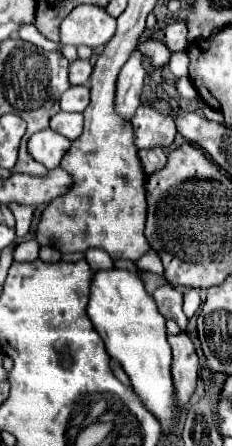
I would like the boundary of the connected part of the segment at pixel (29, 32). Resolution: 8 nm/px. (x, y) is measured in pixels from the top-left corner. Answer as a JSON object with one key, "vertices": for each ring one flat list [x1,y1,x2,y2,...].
{"vertices":[[23,23,23,25,21,25,21,31,17,31,17,35,19,35,19,39,29,41,29,43,33,43,33,45,41,47,41,49,57,49,57,43,53,43,53,41,45,39,45,37,43,37,43,35,33,27,33,25]]}

